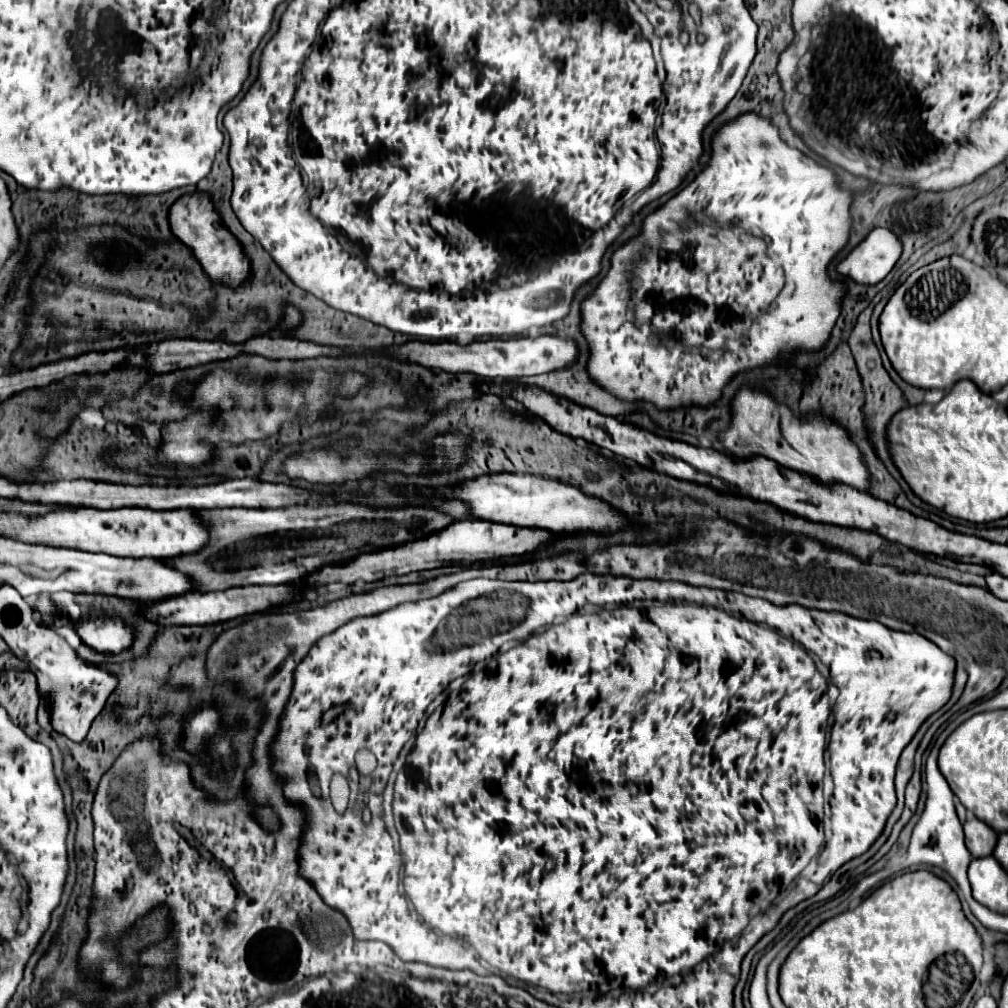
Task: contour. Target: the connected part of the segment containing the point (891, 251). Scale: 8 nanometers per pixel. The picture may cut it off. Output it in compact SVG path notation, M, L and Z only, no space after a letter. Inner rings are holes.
M875 228L837 266L837 272L845 278L853 278L859 284L877 284L893 270L899 256L901 240L891 230Z

